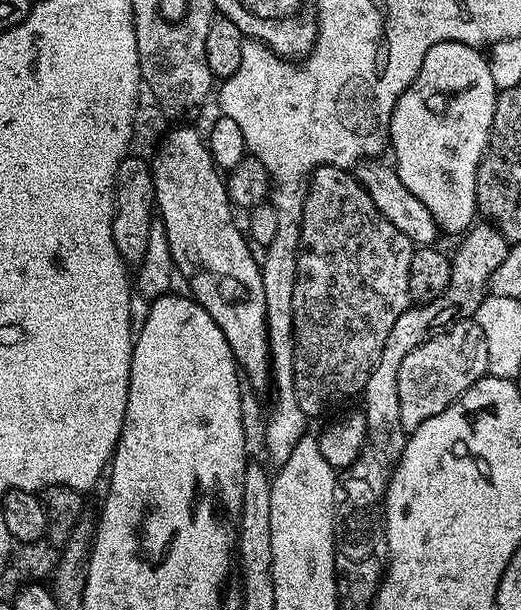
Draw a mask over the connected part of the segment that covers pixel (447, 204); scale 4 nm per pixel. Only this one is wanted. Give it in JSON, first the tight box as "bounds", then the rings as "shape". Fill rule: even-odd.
{"bounds":[389,42,498,236],"shape":[[[440,42],[435,44],[435,48],[427,51],[427,56],[423,56],[423,68],[419,68],[415,80],[411,80],[411,84],[403,92],[403,96],[399,96],[399,100],[395,104],[395,112],[391,116],[391,124],[389,125],[389,146],[391,147],[391,154],[393,150],[394,159],[392,158],[392,161],[395,163],[397,175],[399,180],[403,180],[403,184],[407,184],[407,189],[410,192],[415,192],[415,196],[419,196],[419,200],[423,200],[424,206],[427,207],[427,212],[431,212],[438,229],[444,233],[446,230],[449,234],[457,234],[456,236],[464,235],[465,231],[474,225],[475,219],[478,217],[477,197],[475,196],[477,169],[489,143],[489,133],[493,127],[498,93],[495,80],[491,80],[489,59],[478,47],[468,46],[462,42]]]}

